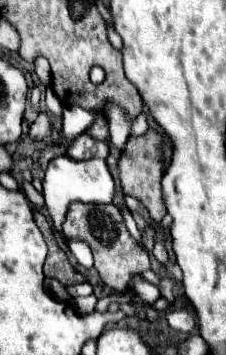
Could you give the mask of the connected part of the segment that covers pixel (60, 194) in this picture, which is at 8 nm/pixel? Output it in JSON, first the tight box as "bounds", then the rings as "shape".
{"bounds":[43,155,115,233],"shape":[[[67,155],[55,157],[49,161],[49,167],[45,171],[43,179],[43,197],[45,205],[49,209],[49,215],[55,223],[55,229],[61,233],[61,221],[65,217],[67,205],[71,201],[81,201],[81,203],[113,203],[115,197],[115,179],[107,167],[105,159],[87,159],[87,161],[75,161],[69,159]]]}

